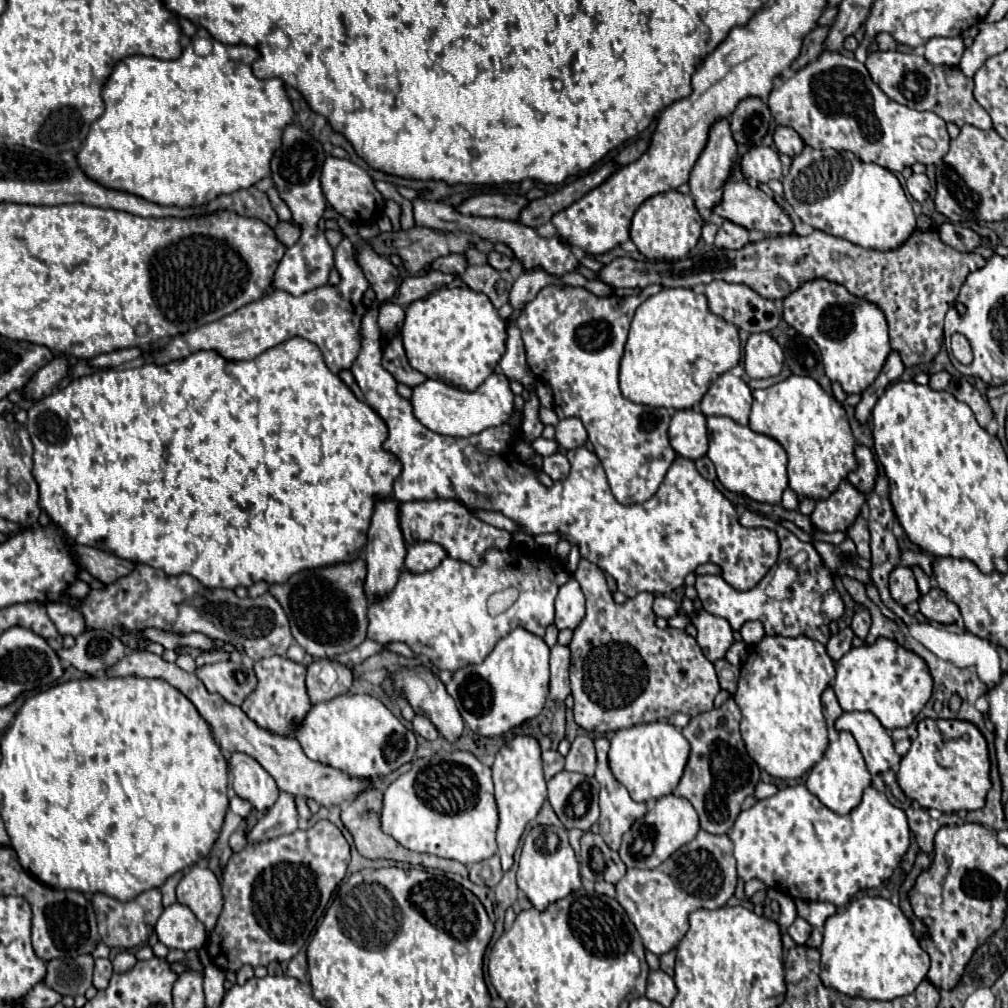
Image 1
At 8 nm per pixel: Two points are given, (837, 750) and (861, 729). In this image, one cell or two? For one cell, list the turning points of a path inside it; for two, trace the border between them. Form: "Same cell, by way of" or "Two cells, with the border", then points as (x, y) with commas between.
Two cells, with the border (835, 733), (847, 731), (854, 736), (864, 756), (868, 771), (872, 774), (873, 778)

